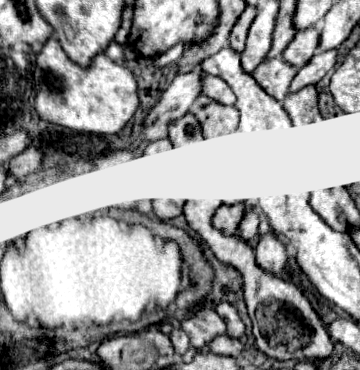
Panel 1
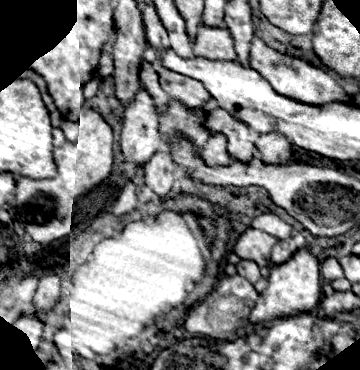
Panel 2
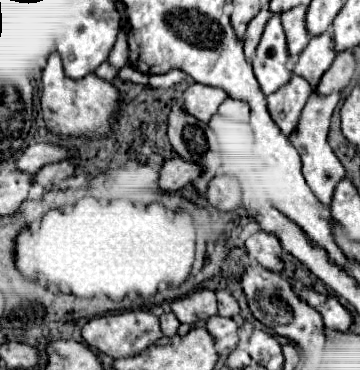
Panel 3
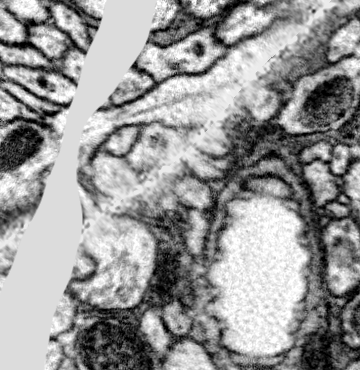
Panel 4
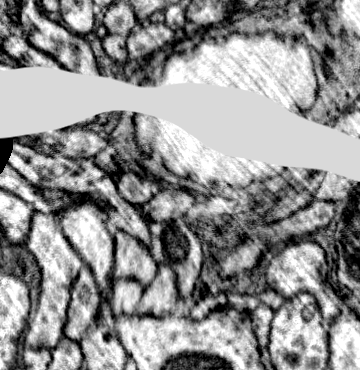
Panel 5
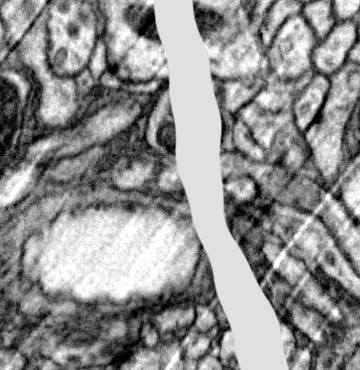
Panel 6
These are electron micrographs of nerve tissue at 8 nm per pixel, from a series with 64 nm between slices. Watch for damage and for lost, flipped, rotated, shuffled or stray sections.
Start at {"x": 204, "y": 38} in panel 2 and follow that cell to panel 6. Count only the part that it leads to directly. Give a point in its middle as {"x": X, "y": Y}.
{"x": 308, "y": 107}

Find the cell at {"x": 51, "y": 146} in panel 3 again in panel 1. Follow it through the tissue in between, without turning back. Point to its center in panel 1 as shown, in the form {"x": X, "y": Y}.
{"x": 0, "y": 152}

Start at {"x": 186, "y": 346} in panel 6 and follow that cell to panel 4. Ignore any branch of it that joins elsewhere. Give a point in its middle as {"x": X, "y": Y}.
{"x": 343, "y": 157}

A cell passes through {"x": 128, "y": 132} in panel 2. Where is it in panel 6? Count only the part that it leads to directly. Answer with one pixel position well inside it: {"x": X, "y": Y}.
{"x": 237, "y": 93}

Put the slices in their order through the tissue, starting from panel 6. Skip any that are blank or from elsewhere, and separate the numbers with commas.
6, 5, 3, 4, 1, 2

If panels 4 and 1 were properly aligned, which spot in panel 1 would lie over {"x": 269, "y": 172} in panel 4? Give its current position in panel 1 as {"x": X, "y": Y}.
{"x": 206, "y": 276}

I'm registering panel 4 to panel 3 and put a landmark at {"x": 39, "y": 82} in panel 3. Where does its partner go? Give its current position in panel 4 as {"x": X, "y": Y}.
{"x": 86, "y": 309}

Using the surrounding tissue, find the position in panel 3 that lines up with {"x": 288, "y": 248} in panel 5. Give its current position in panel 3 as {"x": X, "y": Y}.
{"x": 79, "y": 122}

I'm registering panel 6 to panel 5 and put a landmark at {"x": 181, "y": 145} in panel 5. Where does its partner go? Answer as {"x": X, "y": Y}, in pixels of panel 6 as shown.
{"x": 152, "y": 244}

